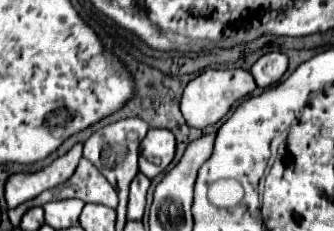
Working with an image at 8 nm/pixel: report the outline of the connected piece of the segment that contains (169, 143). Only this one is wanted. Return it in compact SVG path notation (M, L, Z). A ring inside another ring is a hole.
M150 128L140 144L140 156L138 156L140 170L148 178L154 178L172 162L174 150L176 150L176 140L170 130Z

